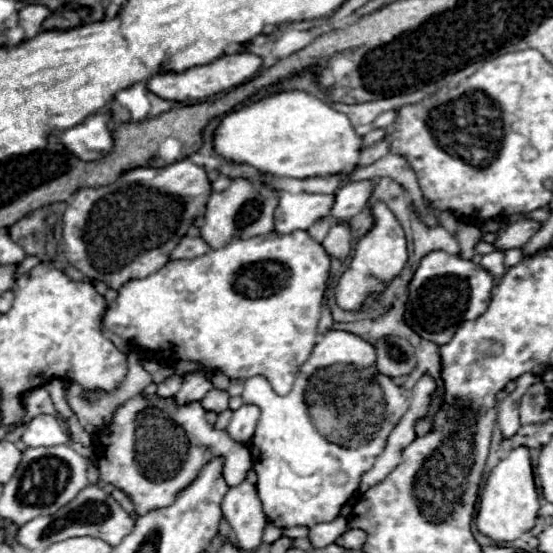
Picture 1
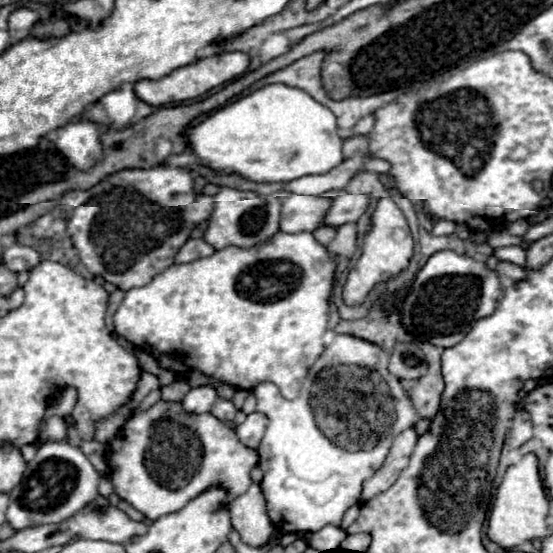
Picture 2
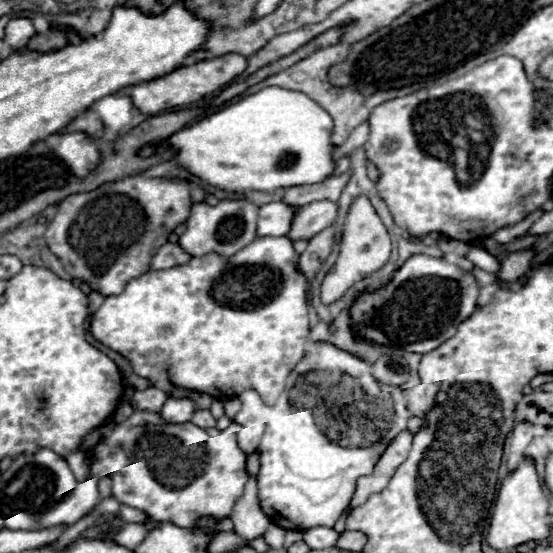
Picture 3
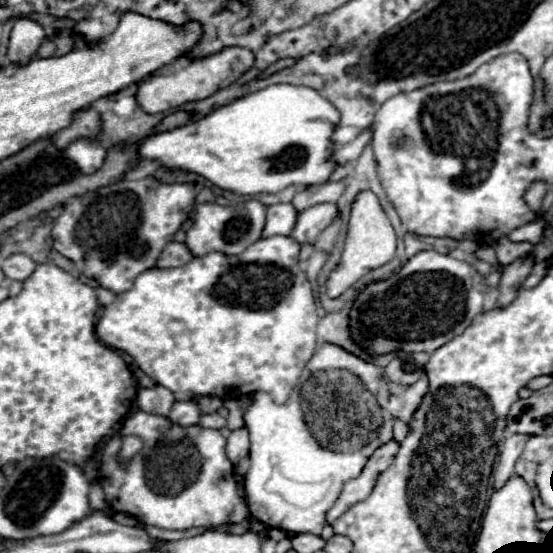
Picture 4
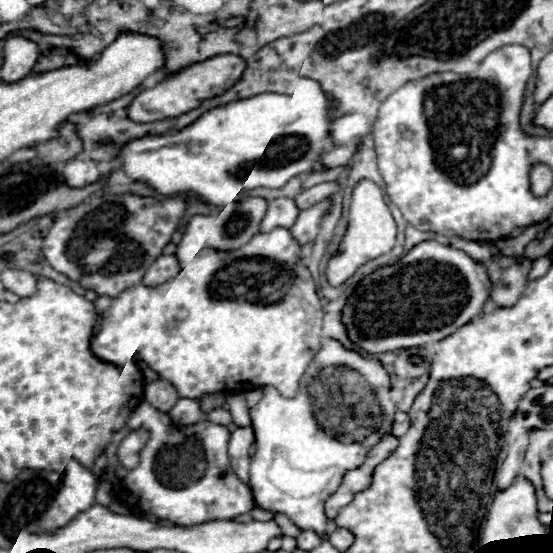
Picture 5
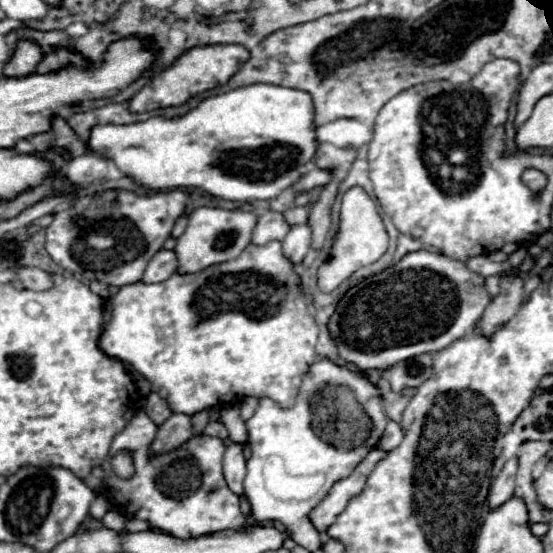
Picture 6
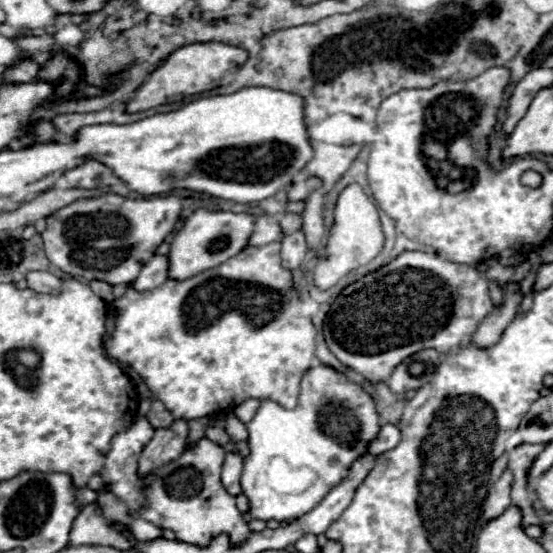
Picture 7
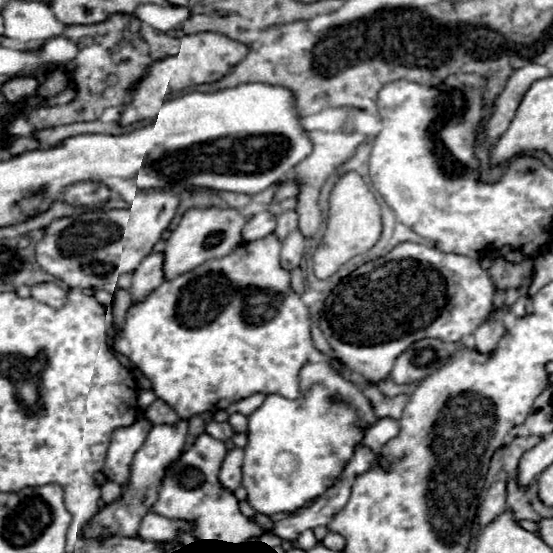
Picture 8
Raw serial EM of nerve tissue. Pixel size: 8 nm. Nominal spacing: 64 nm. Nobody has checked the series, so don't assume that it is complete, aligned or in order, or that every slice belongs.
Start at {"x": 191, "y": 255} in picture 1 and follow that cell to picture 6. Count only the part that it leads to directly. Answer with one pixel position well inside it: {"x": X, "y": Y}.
{"x": 163, "y": 266}

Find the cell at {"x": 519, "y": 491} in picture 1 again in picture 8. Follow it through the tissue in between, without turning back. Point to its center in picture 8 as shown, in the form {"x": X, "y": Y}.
{"x": 505, "y": 552}

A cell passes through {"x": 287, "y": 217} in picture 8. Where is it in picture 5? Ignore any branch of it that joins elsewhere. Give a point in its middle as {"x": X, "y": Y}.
{"x": 318, "y": 194}

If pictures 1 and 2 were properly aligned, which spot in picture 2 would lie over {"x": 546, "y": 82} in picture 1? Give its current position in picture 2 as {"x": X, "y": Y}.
{"x": 536, "y": 82}

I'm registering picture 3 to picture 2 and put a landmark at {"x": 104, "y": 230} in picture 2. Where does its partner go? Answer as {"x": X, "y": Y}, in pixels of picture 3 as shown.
{"x": 84, "y": 234}

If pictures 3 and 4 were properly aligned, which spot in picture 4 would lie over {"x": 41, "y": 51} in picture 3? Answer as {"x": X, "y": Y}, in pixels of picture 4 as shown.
{"x": 51, "y": 47}

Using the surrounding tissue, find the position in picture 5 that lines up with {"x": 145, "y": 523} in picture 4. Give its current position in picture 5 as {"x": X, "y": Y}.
{"x": 150, "y": 514}

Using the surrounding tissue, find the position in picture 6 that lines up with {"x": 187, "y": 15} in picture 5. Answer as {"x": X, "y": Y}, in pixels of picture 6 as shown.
{"x": 192, "y": 6}

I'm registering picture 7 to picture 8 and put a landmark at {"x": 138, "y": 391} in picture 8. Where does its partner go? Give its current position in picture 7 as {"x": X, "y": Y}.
{"x": 136, "y": 400}

